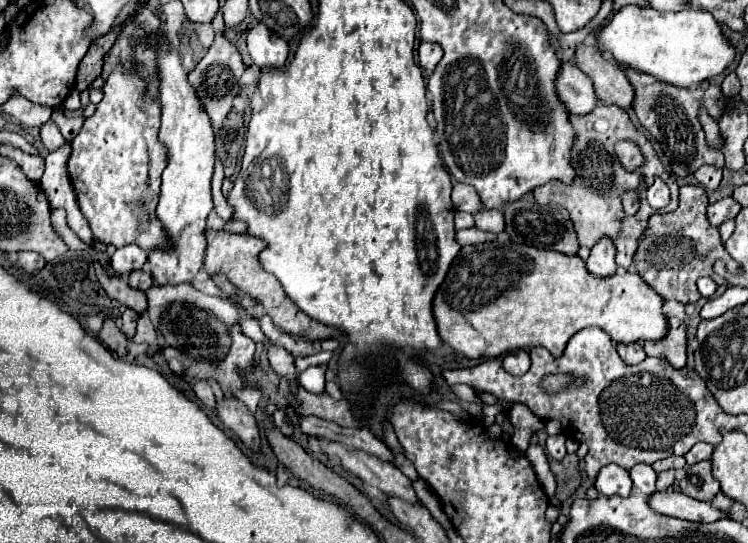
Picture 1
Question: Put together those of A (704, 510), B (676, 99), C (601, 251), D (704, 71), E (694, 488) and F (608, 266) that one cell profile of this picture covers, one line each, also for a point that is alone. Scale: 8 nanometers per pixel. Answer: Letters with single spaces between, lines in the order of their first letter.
A
B
C F
D
E

